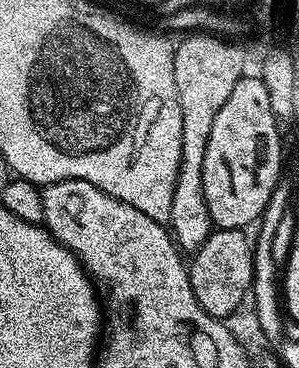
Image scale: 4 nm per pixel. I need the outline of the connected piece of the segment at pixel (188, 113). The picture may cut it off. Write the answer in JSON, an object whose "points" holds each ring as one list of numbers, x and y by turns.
{"points":[[193,32,185,36,181,45,173,48,174,55,174,87,178,87,178,107,182,107,182,155,178,179,174,183,174,203,170,207,168,221,173,238,184,251,195,251,214,229,210,219,210,211,206,207,206,195,202,191,202,159,206,159,206,143,210,143,210,127,214,127,214,118,222,111,222,103,230,99,230,91,245,76,244,53,231,40,210,33]]}

